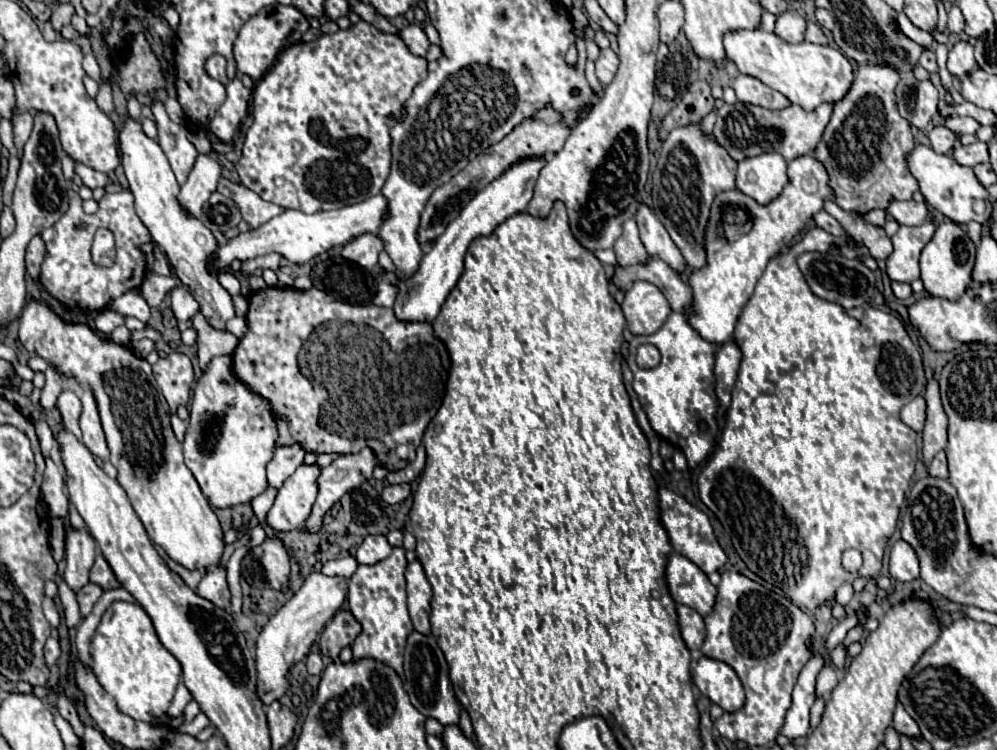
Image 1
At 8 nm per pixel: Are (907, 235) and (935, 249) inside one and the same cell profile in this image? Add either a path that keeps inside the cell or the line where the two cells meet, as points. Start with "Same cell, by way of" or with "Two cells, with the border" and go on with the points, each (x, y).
Two cells, with the border (920, 278), (919, 259), (924, 246), (934, 237), (938, 222)

